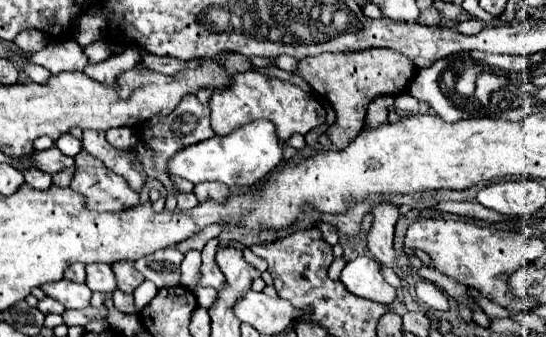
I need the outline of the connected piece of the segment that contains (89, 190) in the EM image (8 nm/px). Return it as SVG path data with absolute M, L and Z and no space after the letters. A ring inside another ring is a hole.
M86 150L76 156L76 176L70 188L74 192L82 192L86 196L88 208L98 212L124 210L140 202L138 192L134 192L126 180L122 180L122 176L110 172Z

